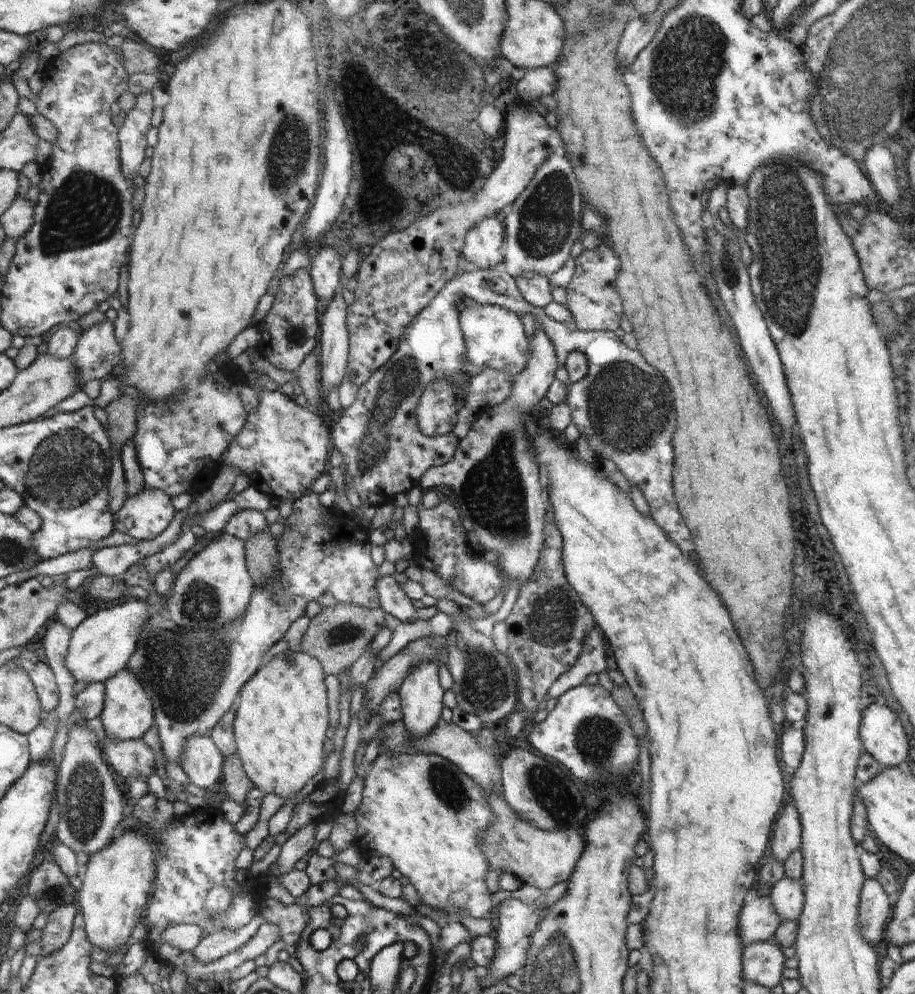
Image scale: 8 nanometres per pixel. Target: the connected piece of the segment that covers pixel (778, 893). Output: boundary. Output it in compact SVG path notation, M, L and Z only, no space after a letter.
M783 878L764 891L771 898L771 903L782 921L797 921L800 918L804 902L801 880Z

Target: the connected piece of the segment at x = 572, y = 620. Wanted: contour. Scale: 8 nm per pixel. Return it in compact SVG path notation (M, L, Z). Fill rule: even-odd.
M547 504L547 514L544 525L545 541L540 551L540 558L535 568L531 582L520 589L519 597L514 603L509 616L505 619L508 630L509 647L507 657L511 660L517 672L517 696L518 709L525 710L528 716L533 710L539 710L546 700L549 688L554 681L570 667L576 664L578 654L581 651L582 639L586 632L594 628L595 620L590 611L582 604L578 593L570 586L564 574L562 562L562 537L558 527L551 518L552 510Z

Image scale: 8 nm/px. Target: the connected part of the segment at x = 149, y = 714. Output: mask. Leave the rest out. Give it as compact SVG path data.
M128 668L121 671L120 674L114 675L104 683L106 698L100 720L105 736L110 741L135 741L142 739L150 729L155 728L155 716L152 701L134 673Z

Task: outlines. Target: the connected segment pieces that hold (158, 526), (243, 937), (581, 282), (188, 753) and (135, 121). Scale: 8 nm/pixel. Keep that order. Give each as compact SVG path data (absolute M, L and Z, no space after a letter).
M146 486L137 494L127 495L113 516L115 530L141 541L156 538L176 514L170 500L165 492Z
M257 913L248 924L237 928L236 931L222 930L205 939L200 939L198 946L191 953L204 965L210 964L246 944L264 923L266 922L262 915Z
M602 242L593 251L586 249L575 258L575 273L566 288L566 306L578 331L613 330L620 333L619 320L623 315L623 304L616 288L618 264L618 258Z
M206 733L185 740L179 764L190 783L211 789L219 780L223 760L224 756L215 747L211 735Z
M144 91L136 95L136 103L124 118L125 123L118 129L119 151L122 174L134 178L146 156L146 133L152 118L154 104L152 93Z

